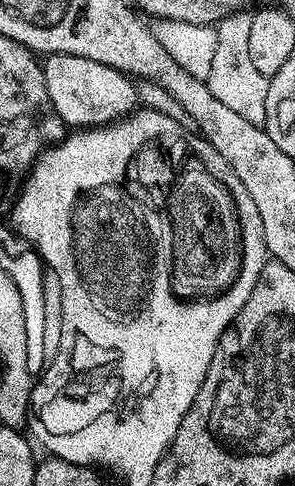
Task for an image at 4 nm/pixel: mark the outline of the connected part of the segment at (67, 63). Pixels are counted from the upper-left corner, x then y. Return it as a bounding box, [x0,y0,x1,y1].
[42,54,136,130]

